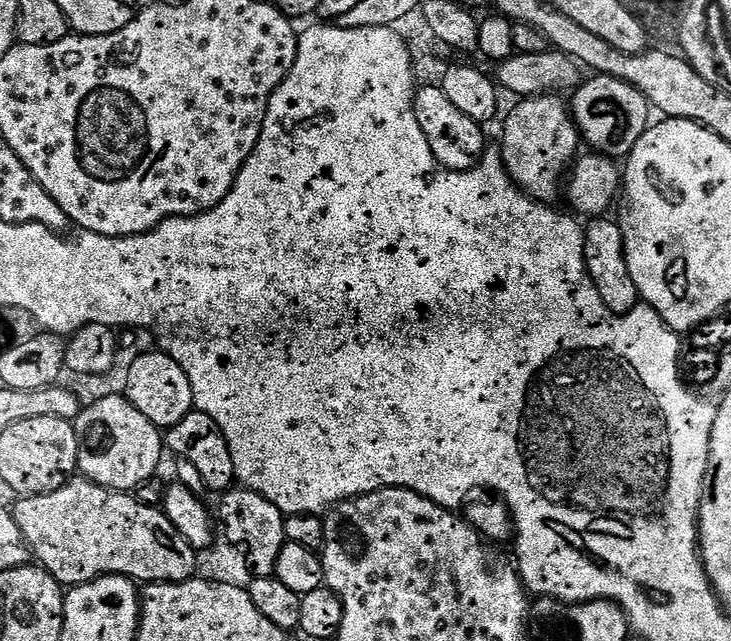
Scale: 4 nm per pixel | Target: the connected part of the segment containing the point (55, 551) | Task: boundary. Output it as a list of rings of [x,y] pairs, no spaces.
[[[73,478],[58,490],[19,497],[10,511],[22,538],[28,543],[29,553],[38,559],[44,568],[62,586],[75,586],[97,580],[99,576],[126,576],[133,582],[149,584],[180,584],[196,576],[196,554],[190,542],[170,526],[160,508],[151,508],[136,500],[135,495],[126,492],[111,492],[100,488],[94,482]]]

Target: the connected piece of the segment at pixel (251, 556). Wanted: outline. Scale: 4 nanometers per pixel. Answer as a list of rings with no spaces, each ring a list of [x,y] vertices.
[[[243,486],[229,488],[219,497],[219,500],[218,524],[222,529],[223,539],[233,544],[239,554],[242,554],[245,566],[248,567],[253,577],[275,576],[278,554],[286,543],[284,513],[280,512],[278,506],[274,506],[274,502],[270,502],[260,492]]]

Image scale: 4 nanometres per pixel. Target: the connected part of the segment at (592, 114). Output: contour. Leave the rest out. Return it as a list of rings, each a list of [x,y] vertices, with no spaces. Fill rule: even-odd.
[[[609,76],[585,79],[570,96],[570,111],[580,131],[580,139],[593,153],[609,158],[624,158],[634,150],[638,138],[650,126],[650,105],[645,96],[626,82]]]

